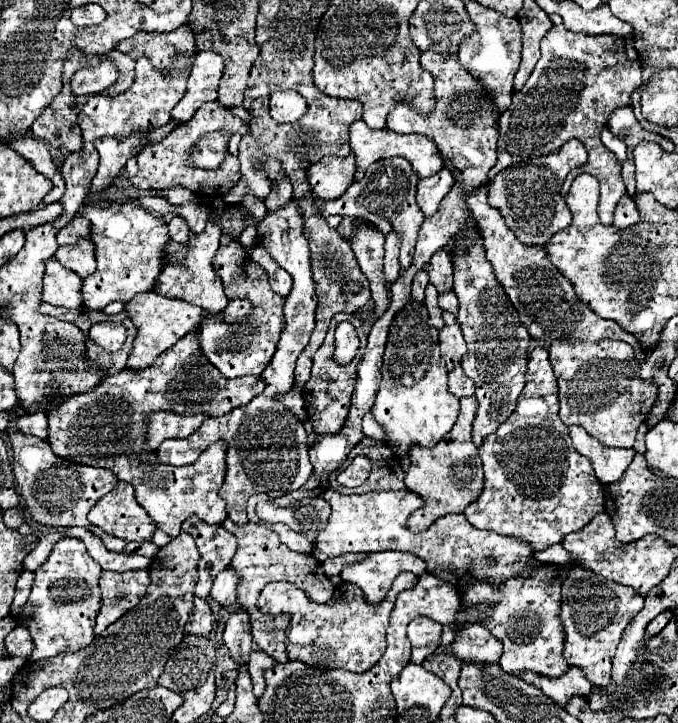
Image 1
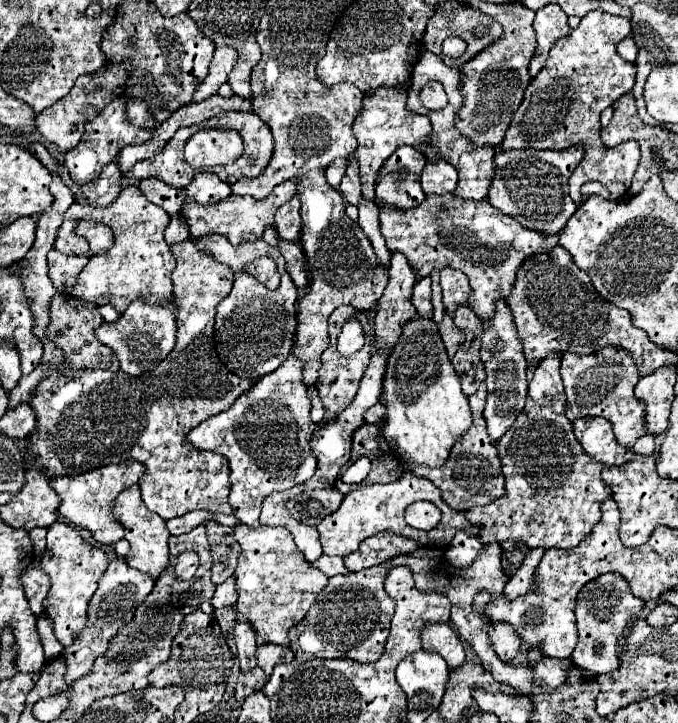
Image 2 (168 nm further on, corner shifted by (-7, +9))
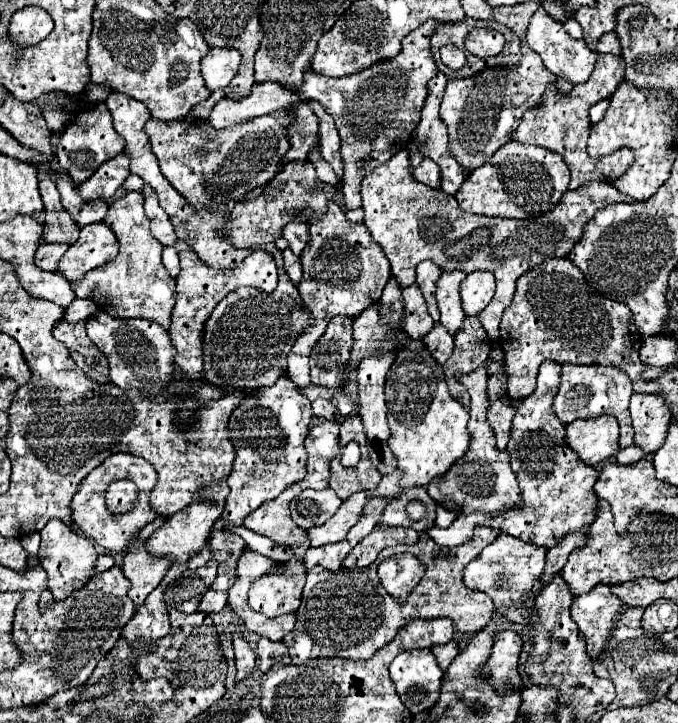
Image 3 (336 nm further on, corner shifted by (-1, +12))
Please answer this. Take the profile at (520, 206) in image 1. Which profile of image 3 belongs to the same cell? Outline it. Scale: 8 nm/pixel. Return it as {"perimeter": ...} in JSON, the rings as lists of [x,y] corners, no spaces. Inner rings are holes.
{"perimeter":[[[509,142],[499,148],[491,160],[471,172],[455,194],[461,210],[481,216],[501,218],[535,218],[549,212],[569,186],[569,168],[563,158],[541,146],[527,146],[521,142]]]}

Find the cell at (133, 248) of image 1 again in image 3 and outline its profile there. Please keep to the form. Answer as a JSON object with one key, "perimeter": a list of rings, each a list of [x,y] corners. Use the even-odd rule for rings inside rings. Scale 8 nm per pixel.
{"perimeter":[[[129,192],[115,200],[113,208],[107,212],[105,224],[109,224],[119,240],[119,256],[111,264],[89,272],[83,282],[71,284],[77,298],[91,298],[113,318],[145,318],[169,330],[171,310],[175,304],[175,280],[167,274],[161,262],[163,246],[149,234],[143,196],[139,192]]]}

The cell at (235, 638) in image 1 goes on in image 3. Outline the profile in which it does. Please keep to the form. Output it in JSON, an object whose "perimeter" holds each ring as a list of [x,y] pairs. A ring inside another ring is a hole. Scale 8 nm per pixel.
{"perimeter":[[[233,638],[235,648],[235,662],[237,662],[237,680],[245,680],[249,674],[255,672],[255,652],[243,638]]]}

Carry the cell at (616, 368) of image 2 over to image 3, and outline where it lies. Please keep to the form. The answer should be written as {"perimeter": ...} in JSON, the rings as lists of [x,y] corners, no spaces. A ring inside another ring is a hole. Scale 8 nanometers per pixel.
{"perimeter":[[[563,364],[561,372],[561,388],[553,400],[553,414],[559,418],[563,426],[583,420],[583,418],[597,418],[603,414],[615,416],[621,428],[619,444],[621,448],[627,448],[633,444],[633,426],[631,426],[631,416],[629,416],[629,398],[631,398],[631,380],[625,376],[625,372],[619,372],[617,368],[607,368],[607,366],[573,366],[573,364]]]}

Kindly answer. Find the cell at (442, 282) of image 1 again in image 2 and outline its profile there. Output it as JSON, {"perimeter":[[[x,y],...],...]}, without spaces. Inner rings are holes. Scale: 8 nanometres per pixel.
{"perimeter":[[[453,267],[441,269],[441,289],[443,289],[443,305],[449,315],[453,315],[457,305],[467,303],[471,293],[467,275],[463,275],[463,271]]]}

